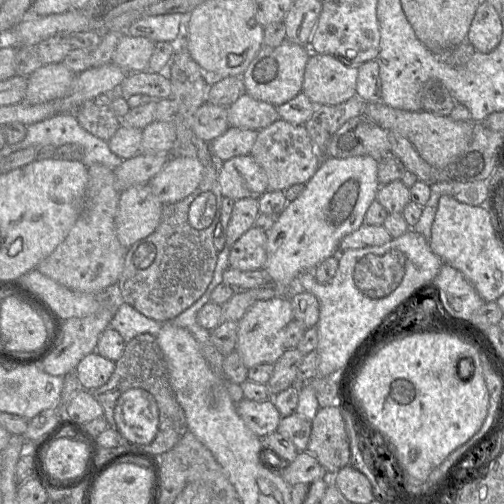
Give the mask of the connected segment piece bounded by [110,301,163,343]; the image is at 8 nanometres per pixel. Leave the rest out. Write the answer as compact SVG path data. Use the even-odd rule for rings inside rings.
M120 301L120 306L111 320L110 326L117 330L127 343L143 333L156 336L162 324L144 316L128 303Z

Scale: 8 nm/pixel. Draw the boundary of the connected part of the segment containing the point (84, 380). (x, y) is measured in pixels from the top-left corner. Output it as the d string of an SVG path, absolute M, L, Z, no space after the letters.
M96 351L87 354L77 365L75 373L80 387L93 391L108 382L115 370L115 362Z

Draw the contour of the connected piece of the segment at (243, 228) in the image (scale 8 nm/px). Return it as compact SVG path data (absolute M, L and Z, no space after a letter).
M249 197L236 200L228 223L226 245L232 246L253 227L259 214L258 199Z

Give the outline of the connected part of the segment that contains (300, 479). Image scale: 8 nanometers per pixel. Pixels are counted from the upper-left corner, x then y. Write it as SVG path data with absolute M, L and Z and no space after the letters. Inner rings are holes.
M307 450L299 452L295 460L282 471L281 476L290 487L330 477L325 468Z

